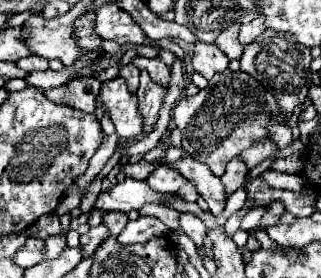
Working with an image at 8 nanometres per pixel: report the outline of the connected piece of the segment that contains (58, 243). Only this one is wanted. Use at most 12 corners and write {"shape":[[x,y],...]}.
{"shape":[[65,235],[49,237],[47,259],[55,259],[67,247]]}

